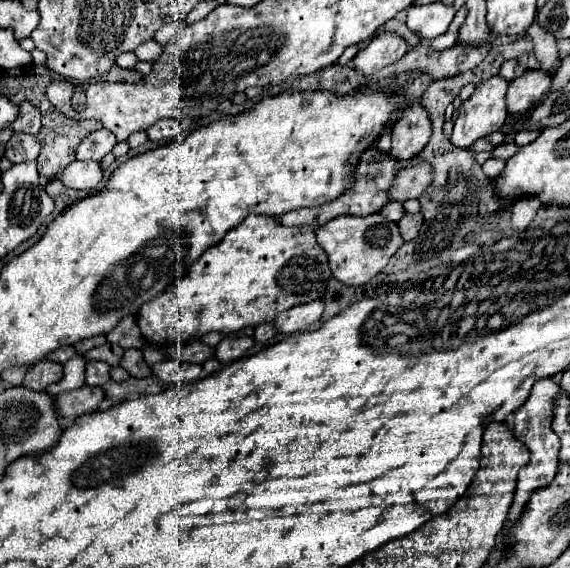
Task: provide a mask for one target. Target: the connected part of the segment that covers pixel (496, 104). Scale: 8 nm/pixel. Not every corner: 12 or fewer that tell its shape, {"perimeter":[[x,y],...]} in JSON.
{"perimeter":[[509,82],[479,84],[455,118],[449,142],[471,148],[497,132]]}

